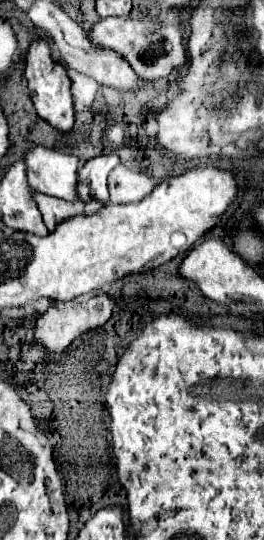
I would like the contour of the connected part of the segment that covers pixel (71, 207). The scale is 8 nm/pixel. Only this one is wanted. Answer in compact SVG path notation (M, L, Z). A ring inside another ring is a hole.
M32 192L32 196L34 196L34 202L38 204L38 210L42 212L44 224L48 226L50 232L62 220L84 214L84 204L80 200L72 200L72 202L58 200L56 196L42 196L42 192Z

